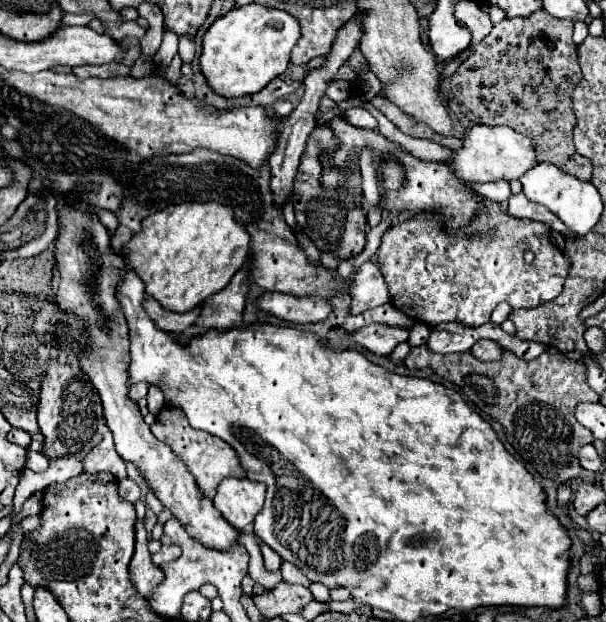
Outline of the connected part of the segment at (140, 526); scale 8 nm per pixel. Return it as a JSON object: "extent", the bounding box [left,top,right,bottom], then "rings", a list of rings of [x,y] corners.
{"extent":[129,501,165,599],"rings":[[[141,501],[135,503],[137,509],[137,527],[135,527],[135,555],[129,565],[131,583],[135,585],[137,593],[149,599],[149,595],[155,591],[155,587],[165,577],[163,571],[151,561],[151,553],[147,549],[147,531],[145,531],[145,505]]]}

